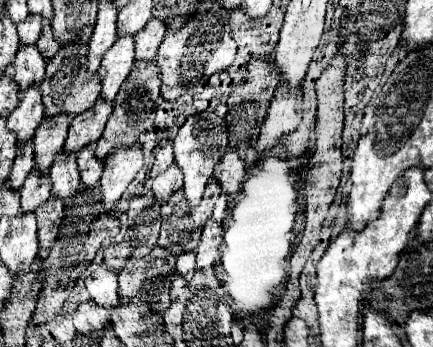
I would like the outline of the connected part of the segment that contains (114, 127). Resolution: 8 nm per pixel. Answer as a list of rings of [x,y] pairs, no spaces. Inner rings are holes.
[[[156,60],[152,62],[136,62],[132,72],[128,74],[128,78],[124,80],[116,100],[114,100],[114,112],[106,122],[106,130],[102,134],[102,138],[98,140],[98,146],[94,150],[94,154],[104,160],[108,152],[112,152],[112,148],[124,148],[128,144],[136,144],[140,140],[140,136],[154,124],[154,112],[156,112],[156,100],[160,96],[160,80],[158,80],[158,66]]]

